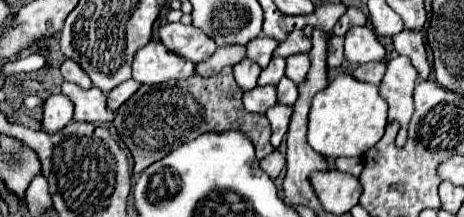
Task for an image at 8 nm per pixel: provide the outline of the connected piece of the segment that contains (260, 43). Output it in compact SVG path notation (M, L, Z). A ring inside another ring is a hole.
M260 35L260 37L252 39L252 41L246 45L246 49L248 49L246 57L252 59L252 61L256 61L256 63L264 69L264 67L270 63L272 53L274 53L276 47L278 47L278 41L276 41L276 39L270 39L270 37Z

